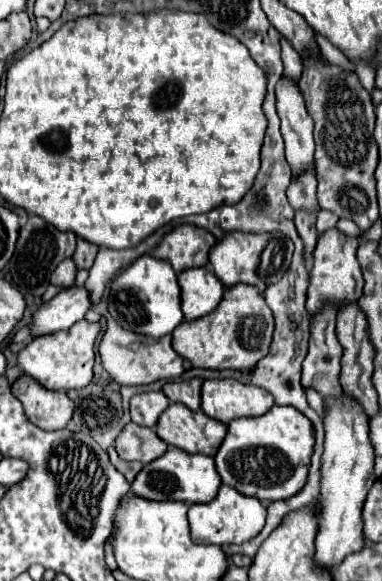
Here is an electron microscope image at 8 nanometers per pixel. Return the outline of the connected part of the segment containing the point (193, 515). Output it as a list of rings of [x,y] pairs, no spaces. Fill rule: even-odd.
[[[222,484],[218,488],[218,494],[208,504],[190,504],[188,510],[192,540],[196,544],[242,544],[250,538],[254,538],[266,522],[266,508],[260,504],[258,498],[244,496],[238,490]]]

